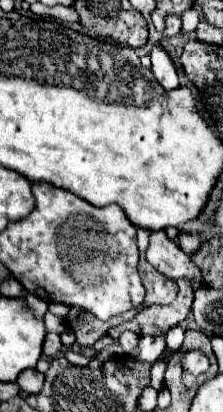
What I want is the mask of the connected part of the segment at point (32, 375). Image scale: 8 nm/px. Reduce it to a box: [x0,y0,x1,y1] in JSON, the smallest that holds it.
[17,369,43,395]

